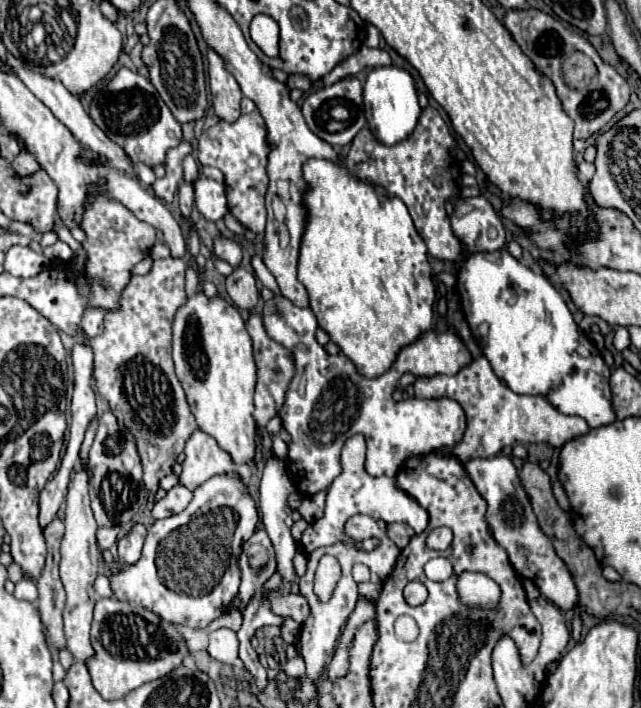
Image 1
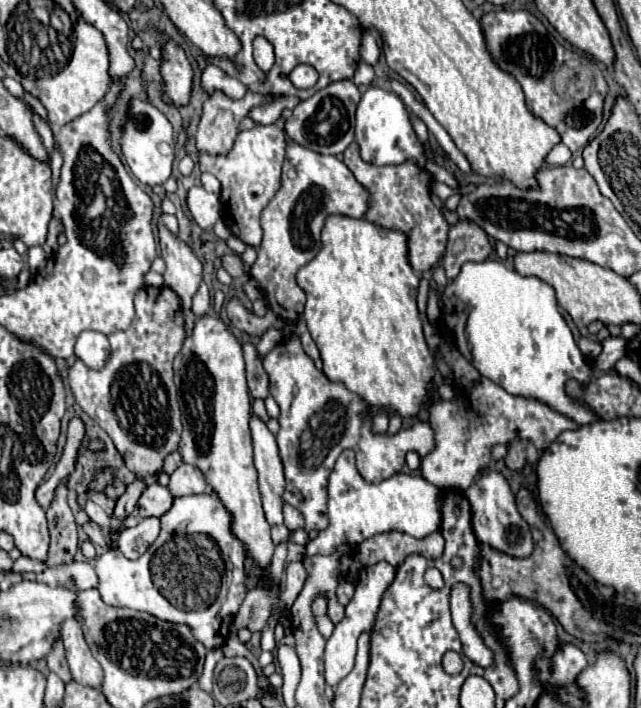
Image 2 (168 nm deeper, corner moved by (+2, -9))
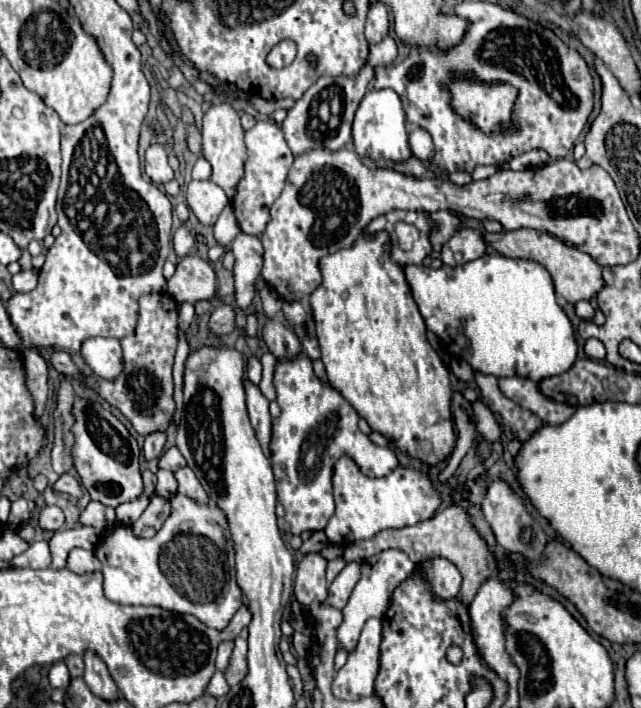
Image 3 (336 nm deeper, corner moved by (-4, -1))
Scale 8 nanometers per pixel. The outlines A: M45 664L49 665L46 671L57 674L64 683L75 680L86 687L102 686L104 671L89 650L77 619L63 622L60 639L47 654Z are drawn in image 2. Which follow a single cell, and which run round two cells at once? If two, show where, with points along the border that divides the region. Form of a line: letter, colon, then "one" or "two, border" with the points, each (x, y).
A: two, border (60, 638), (68, 669), (73, 679)

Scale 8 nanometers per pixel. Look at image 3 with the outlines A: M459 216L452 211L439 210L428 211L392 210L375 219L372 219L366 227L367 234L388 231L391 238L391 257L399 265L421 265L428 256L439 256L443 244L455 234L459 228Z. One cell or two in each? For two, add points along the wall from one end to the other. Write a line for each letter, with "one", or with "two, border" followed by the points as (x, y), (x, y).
A: two, border (430, 213), (430, 217), (435, 224), (429, 238), (434, 252)

